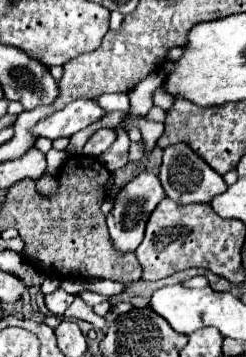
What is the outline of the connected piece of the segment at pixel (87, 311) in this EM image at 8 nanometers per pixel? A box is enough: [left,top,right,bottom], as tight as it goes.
[63,296,105,328]

